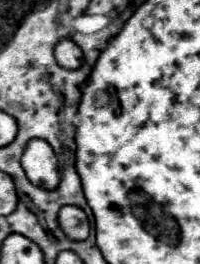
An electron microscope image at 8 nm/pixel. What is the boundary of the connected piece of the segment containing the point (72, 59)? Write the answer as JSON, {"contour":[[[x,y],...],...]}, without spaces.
{"contour":[[[61,40],[55,46],[55,58],[63,68],[69,68],[69,70],[75,70],[75,68],[79,68],[83,64],[81,48],[71,40]]]}

